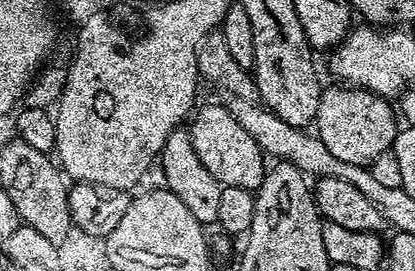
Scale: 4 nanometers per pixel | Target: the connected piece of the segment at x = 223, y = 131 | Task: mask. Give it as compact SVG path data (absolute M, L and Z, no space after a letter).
M225 104L206 105L200 109L193 114L188 125L190 142L196 149L196 155L200 155L200 163L204 163L204 167L208 167L211 175L222 185L257 190L266 178L268 165L256 139L252 139L252 135L248 135L248 131L244 131L244 127L236 123L236 119L232 119Z

